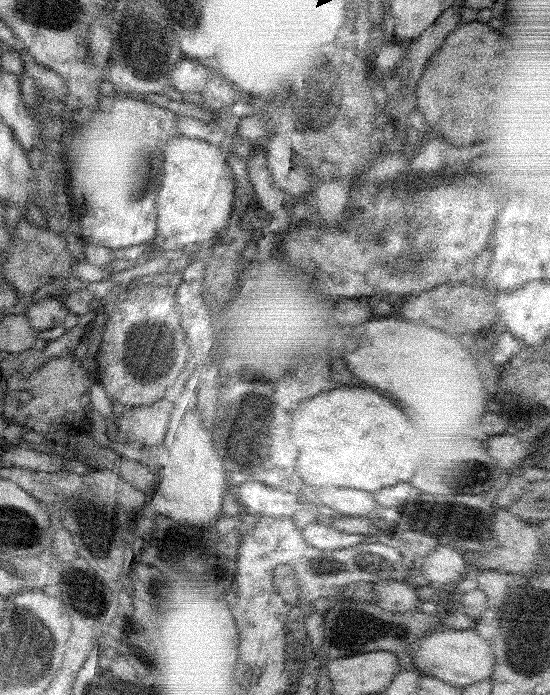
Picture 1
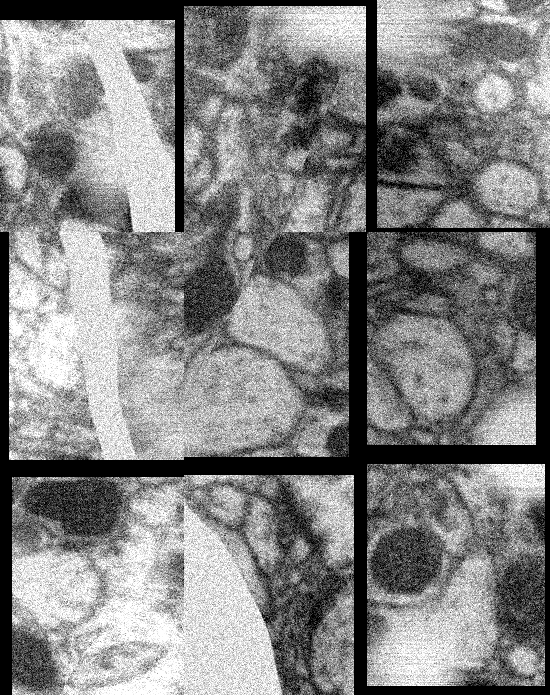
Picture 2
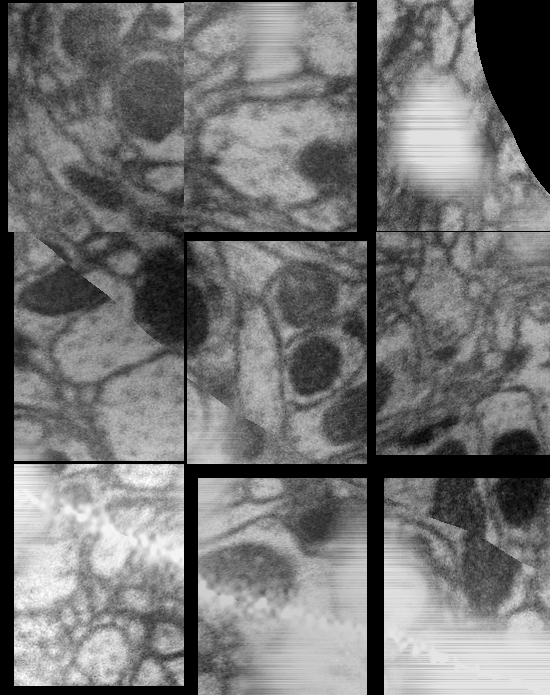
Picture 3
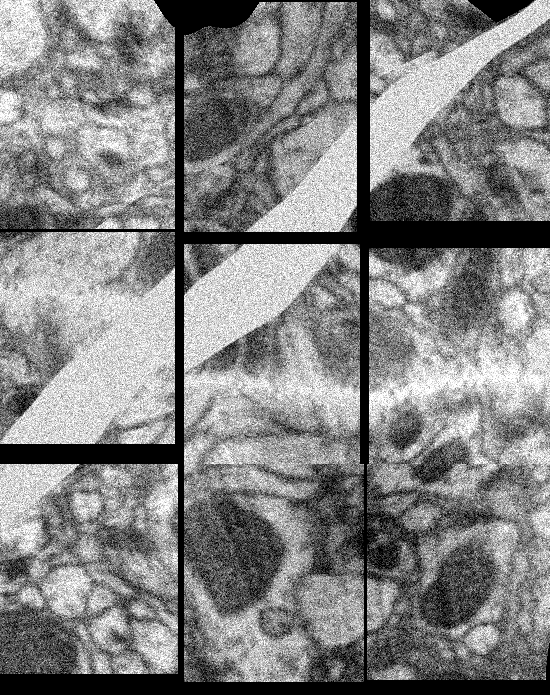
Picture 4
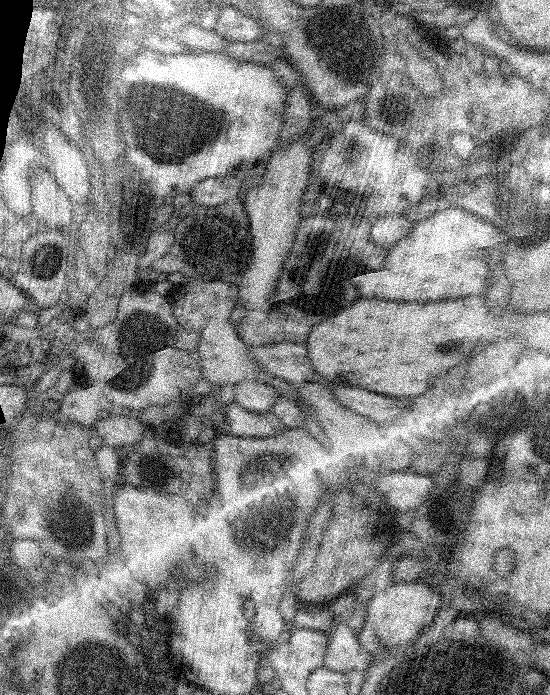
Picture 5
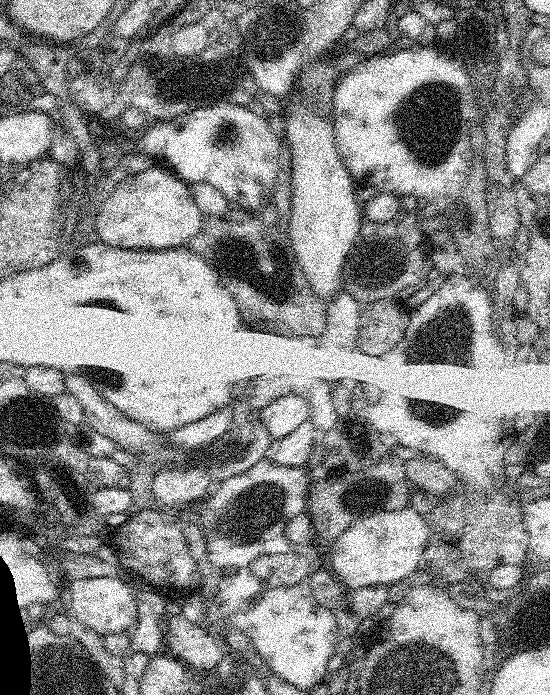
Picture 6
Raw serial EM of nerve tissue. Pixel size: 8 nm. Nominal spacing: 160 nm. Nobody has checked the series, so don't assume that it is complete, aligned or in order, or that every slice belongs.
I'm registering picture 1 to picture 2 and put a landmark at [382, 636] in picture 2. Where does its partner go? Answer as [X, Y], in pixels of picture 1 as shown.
[141, 430]

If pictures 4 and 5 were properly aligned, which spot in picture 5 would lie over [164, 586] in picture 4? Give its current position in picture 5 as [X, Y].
[308, 591]

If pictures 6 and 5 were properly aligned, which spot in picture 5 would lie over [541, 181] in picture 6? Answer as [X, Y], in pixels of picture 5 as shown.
[51, 194]

